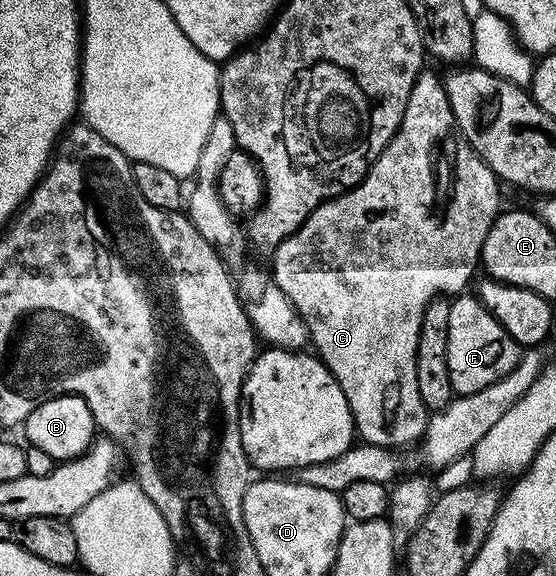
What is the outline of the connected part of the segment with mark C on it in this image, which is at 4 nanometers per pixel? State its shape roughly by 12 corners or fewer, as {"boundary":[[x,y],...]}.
{"boundary":[[422,71],[366,177],[272,279],[357,435],[426,433],[424,310],[465,293],[500,181]]}

